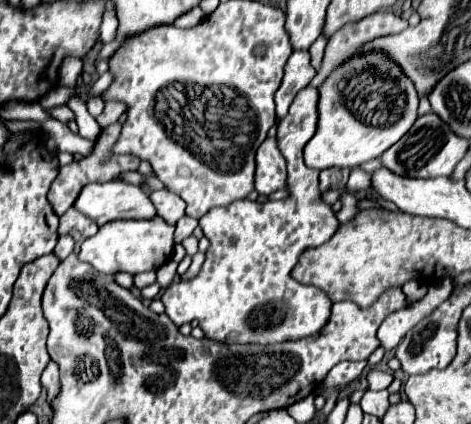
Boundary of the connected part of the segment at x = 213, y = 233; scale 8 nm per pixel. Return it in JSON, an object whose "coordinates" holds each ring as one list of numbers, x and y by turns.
{"coordinates":[[305,87,295,95,295,101,291,103,289,113,279,121,279,129,277,129,279,149,287,159,287,171,289,171,287,189,291,191,291,197,283,201,243,199,243,201,231,203,229,207,213,209,199,219,199,227,203,229,205,237,211,241,205,255,205,263,195,279,185,283,183,281,171,283,161,295,165,313,171,317,171,321,177,327,197,319,207,339,225,341,225,343,265,345,265,343,281,343,281,341,295,341,301,337,309,337,327,323,331,313,331,299,325,297,321,289,315,289,311,285,301,285,289,275,305,249,323,245,325,241,331,239,331,235,339,227,339,221,335,219,331,207,319,201,321,197,319,183,317,183,319,171,307,167,303,161,303,147,307,139,313,137,315,127,317,127,317,89]]}

